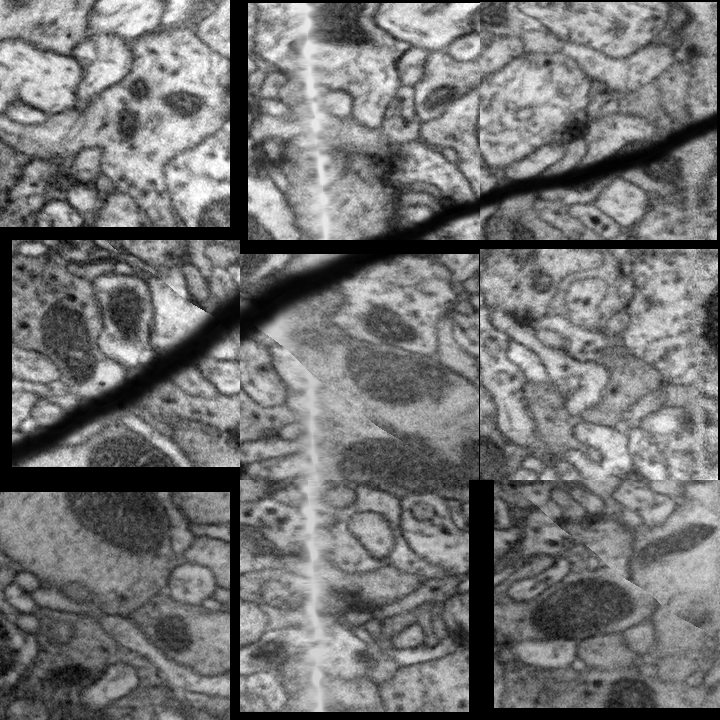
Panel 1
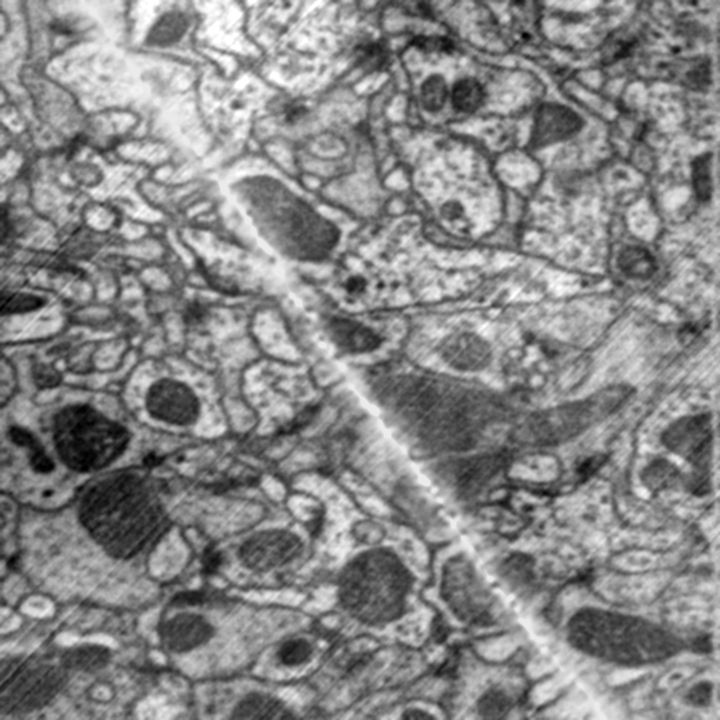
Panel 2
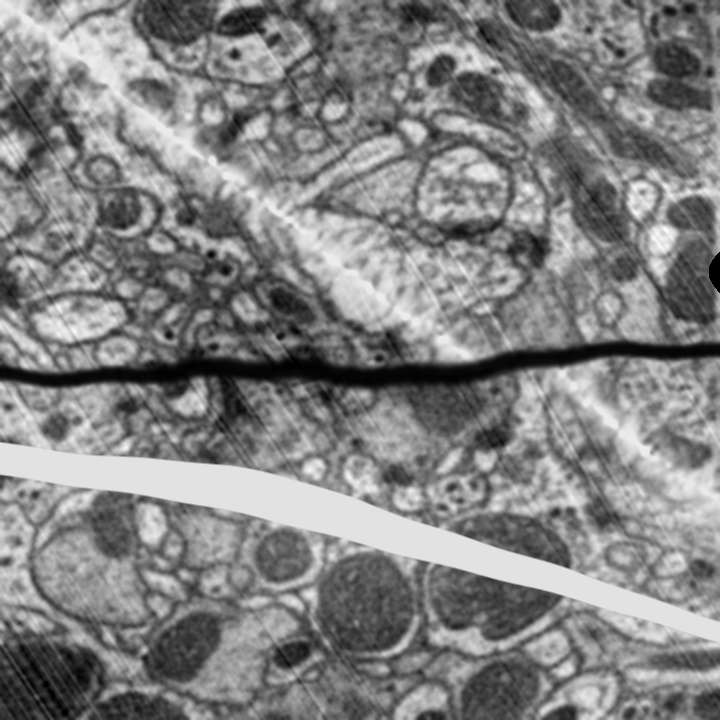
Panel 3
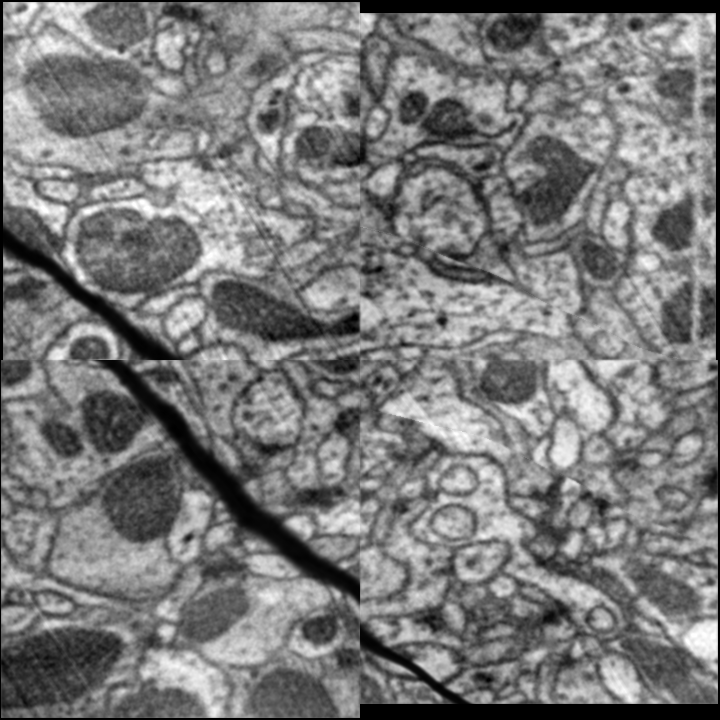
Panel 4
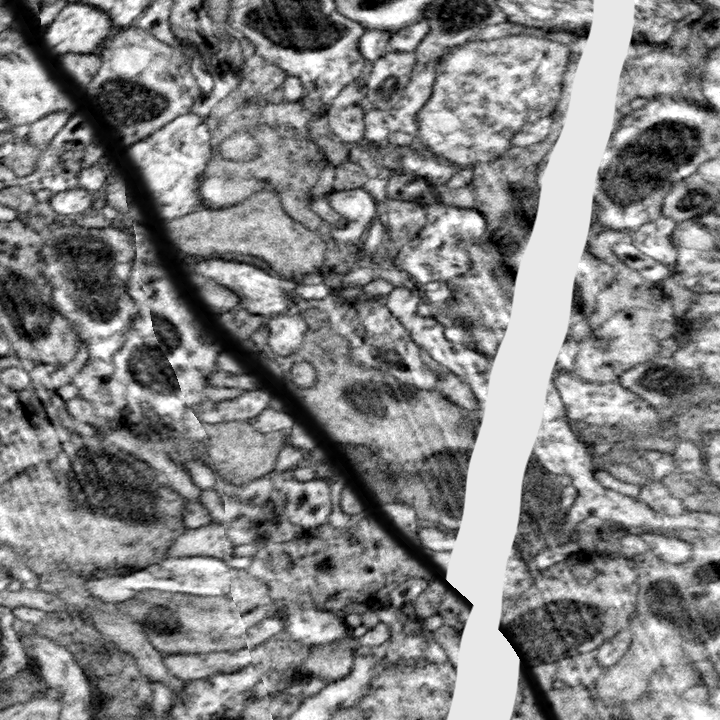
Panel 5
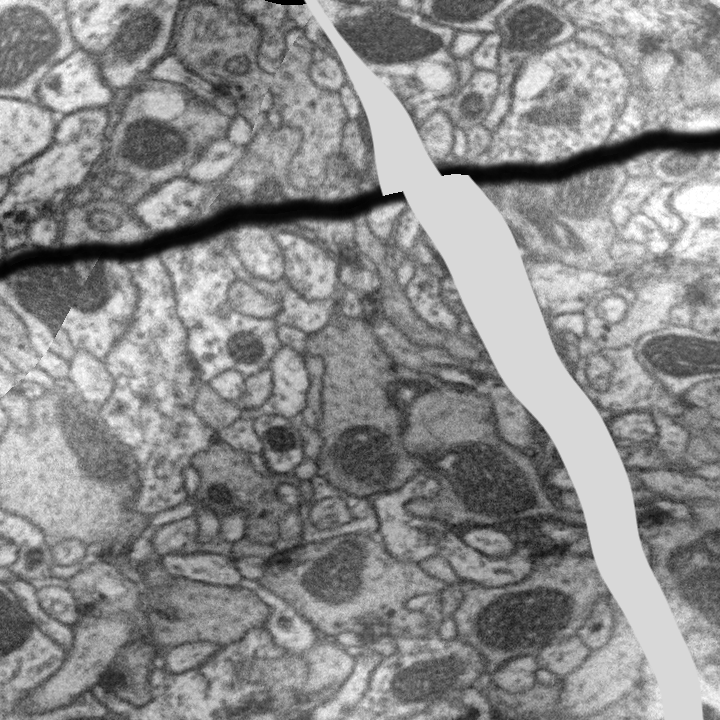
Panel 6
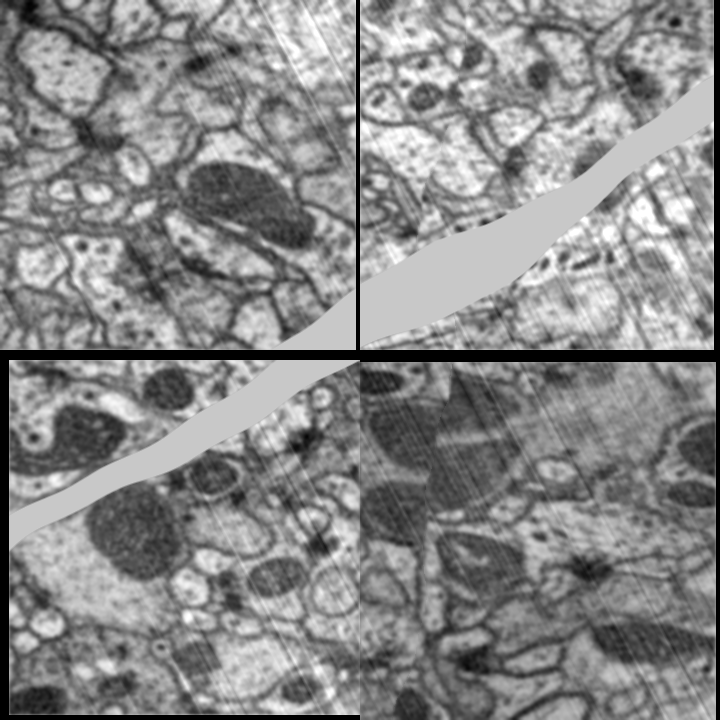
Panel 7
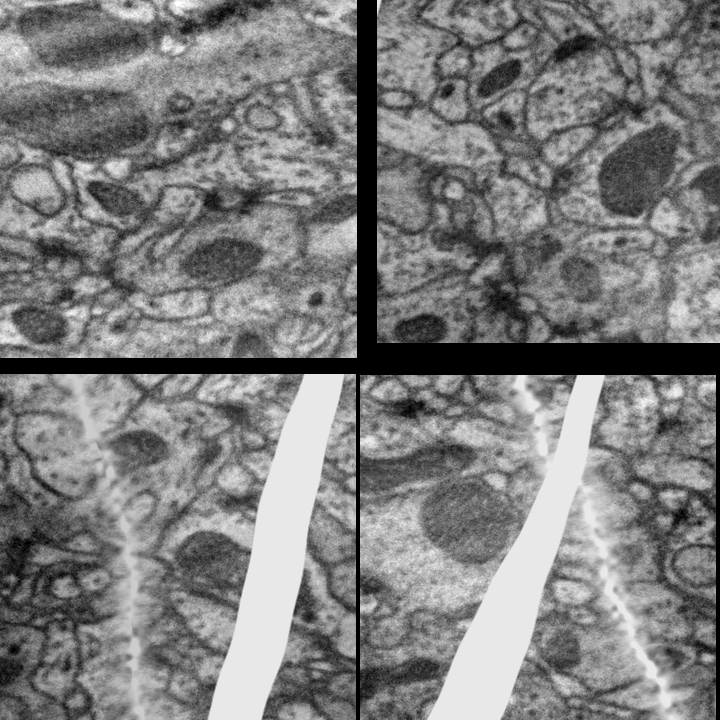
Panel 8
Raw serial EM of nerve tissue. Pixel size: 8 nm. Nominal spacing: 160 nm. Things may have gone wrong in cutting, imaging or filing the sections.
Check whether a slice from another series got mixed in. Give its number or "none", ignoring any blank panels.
none

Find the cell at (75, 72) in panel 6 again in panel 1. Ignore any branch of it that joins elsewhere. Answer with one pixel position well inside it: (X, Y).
(130, 10)

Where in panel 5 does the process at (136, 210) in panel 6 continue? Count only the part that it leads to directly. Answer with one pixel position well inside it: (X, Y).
(161, 172)

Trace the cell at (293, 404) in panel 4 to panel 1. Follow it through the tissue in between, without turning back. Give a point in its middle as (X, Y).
(250, 363)

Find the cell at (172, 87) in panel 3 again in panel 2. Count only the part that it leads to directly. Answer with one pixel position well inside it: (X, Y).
(92, 69)

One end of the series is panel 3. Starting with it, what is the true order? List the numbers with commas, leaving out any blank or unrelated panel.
3, 4, 2, 7, 8, 1, 5, 6

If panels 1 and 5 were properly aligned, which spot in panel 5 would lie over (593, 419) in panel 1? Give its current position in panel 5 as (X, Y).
(632, 439)

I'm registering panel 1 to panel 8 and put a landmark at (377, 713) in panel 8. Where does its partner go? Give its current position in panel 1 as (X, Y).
(45, 719)

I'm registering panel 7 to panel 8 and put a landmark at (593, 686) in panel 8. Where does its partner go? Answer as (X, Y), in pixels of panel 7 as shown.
(227, 691)

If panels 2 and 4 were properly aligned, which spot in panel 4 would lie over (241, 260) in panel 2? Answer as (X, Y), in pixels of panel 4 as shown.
(601, 612)

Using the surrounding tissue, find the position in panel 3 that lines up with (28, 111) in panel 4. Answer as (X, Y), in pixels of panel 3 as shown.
(394, 406)

